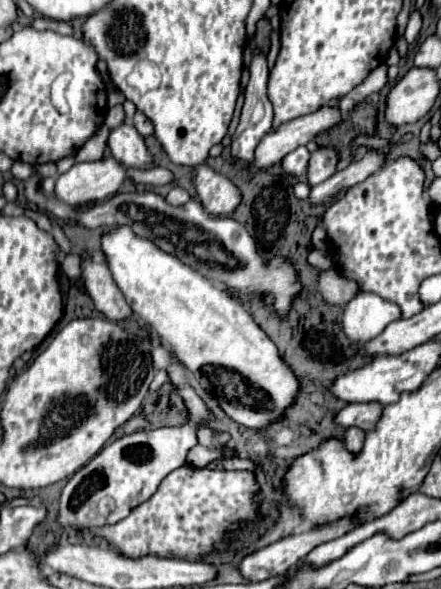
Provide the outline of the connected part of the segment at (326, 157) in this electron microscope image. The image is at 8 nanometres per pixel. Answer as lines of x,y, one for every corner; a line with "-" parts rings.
320,148
310,156
310,166
308,166
308,184
316,186
324,180
328,180
336,172
336,150
332,148

